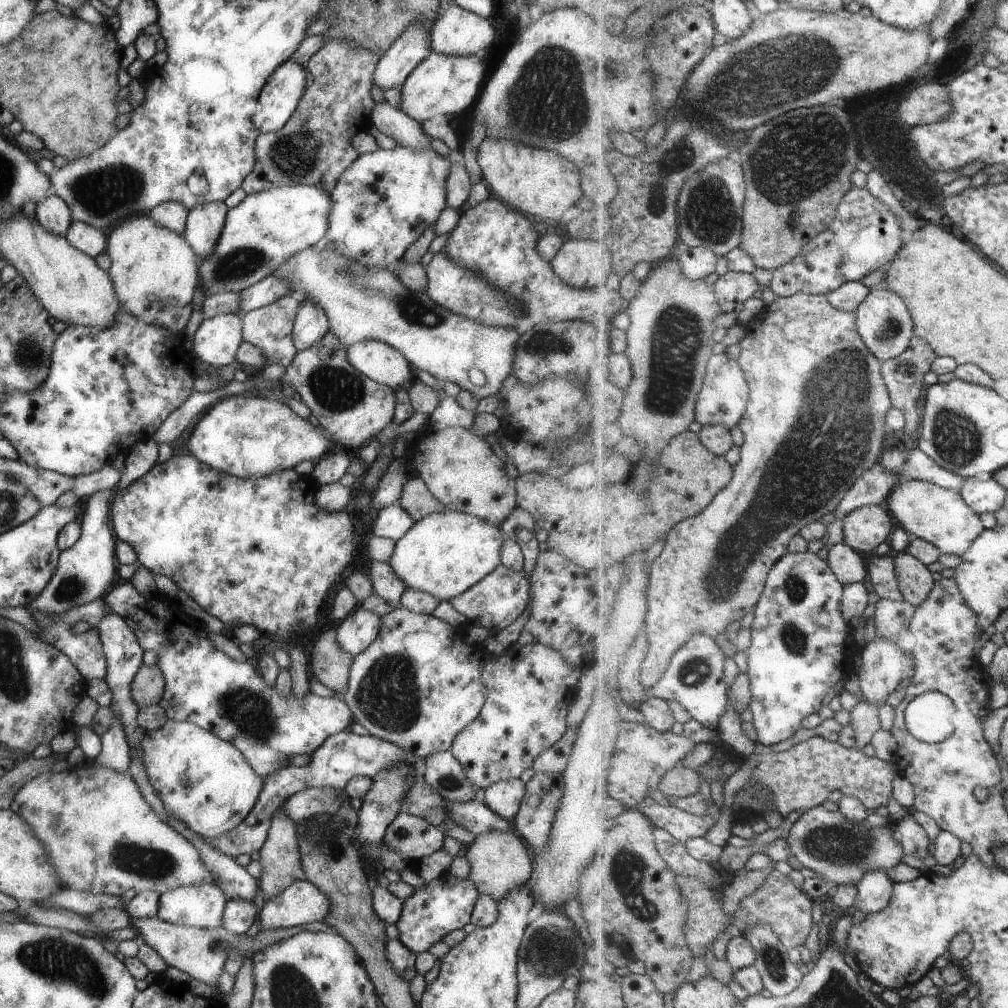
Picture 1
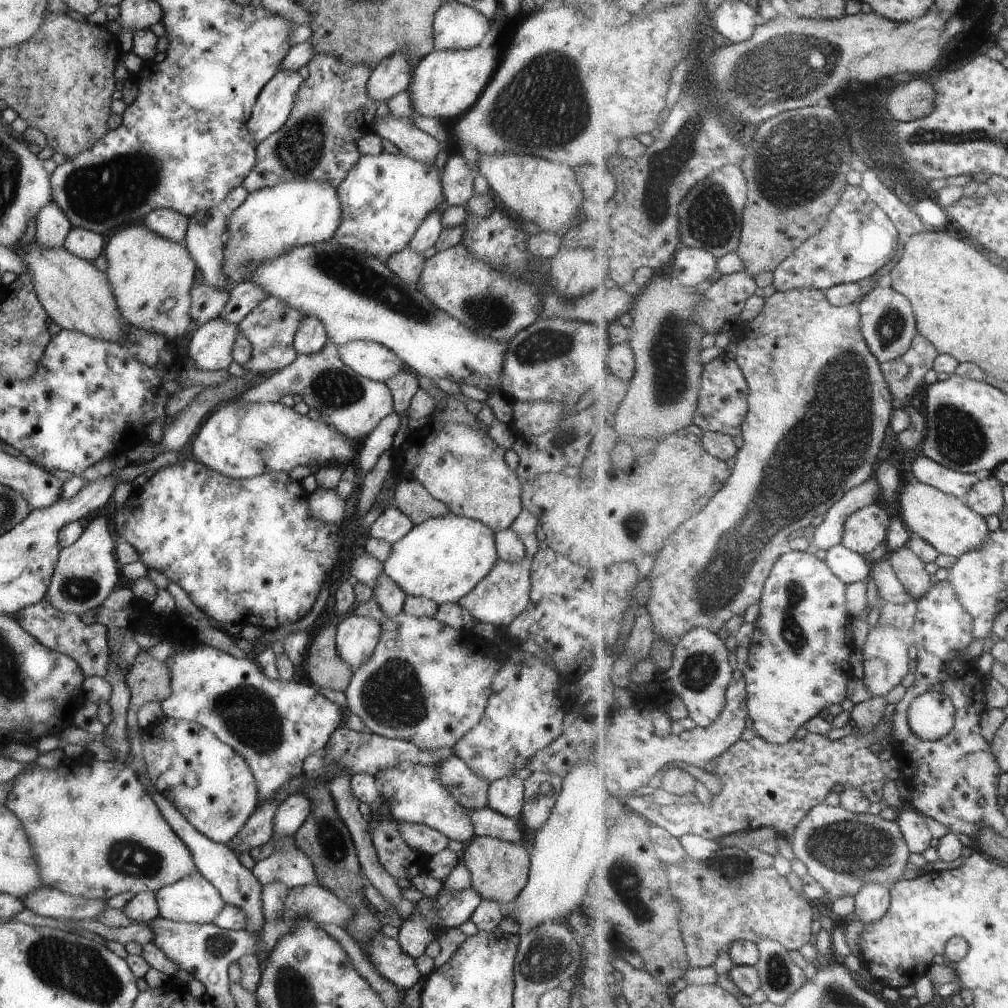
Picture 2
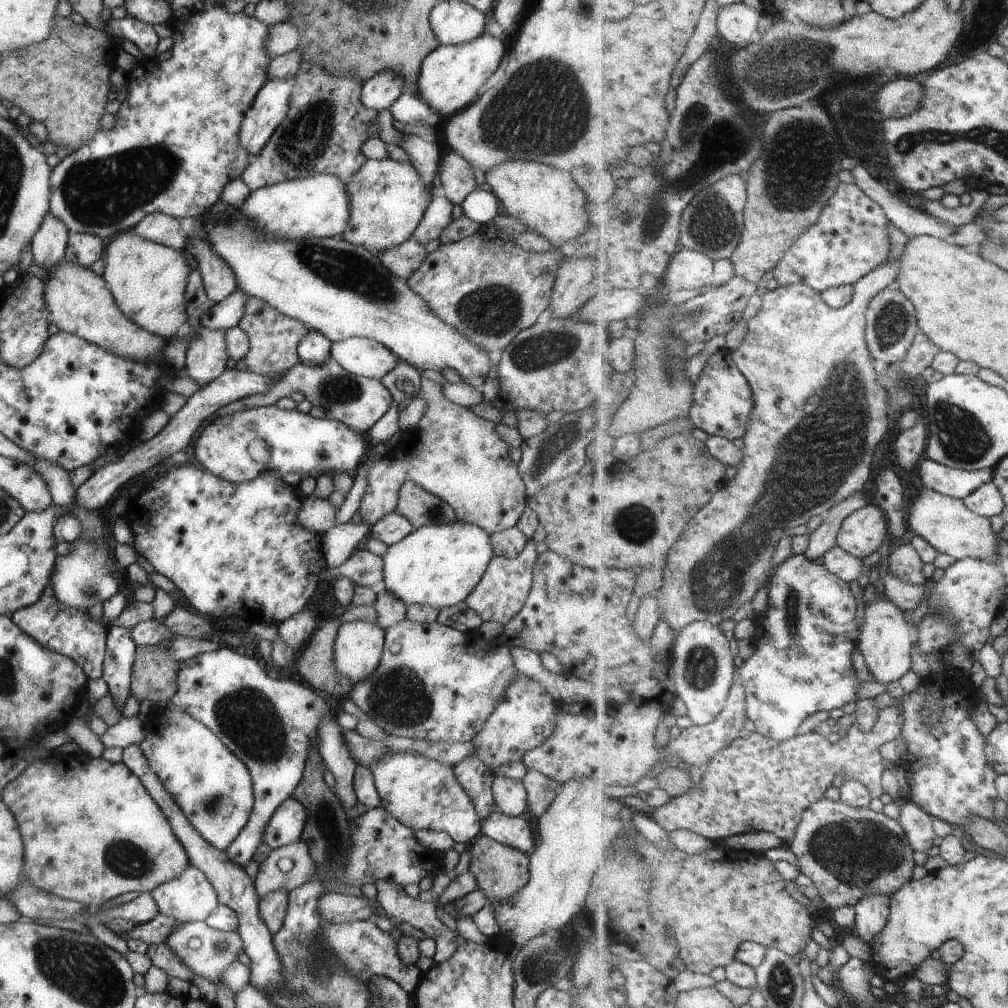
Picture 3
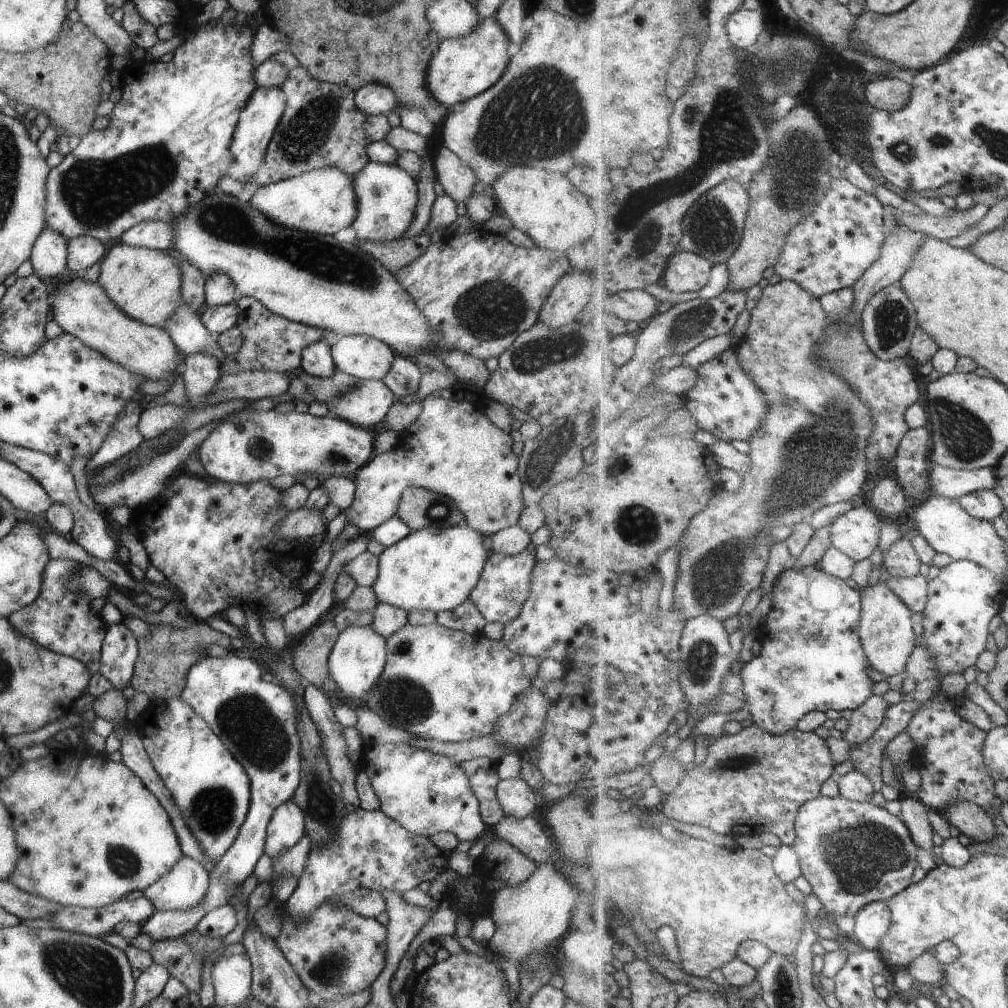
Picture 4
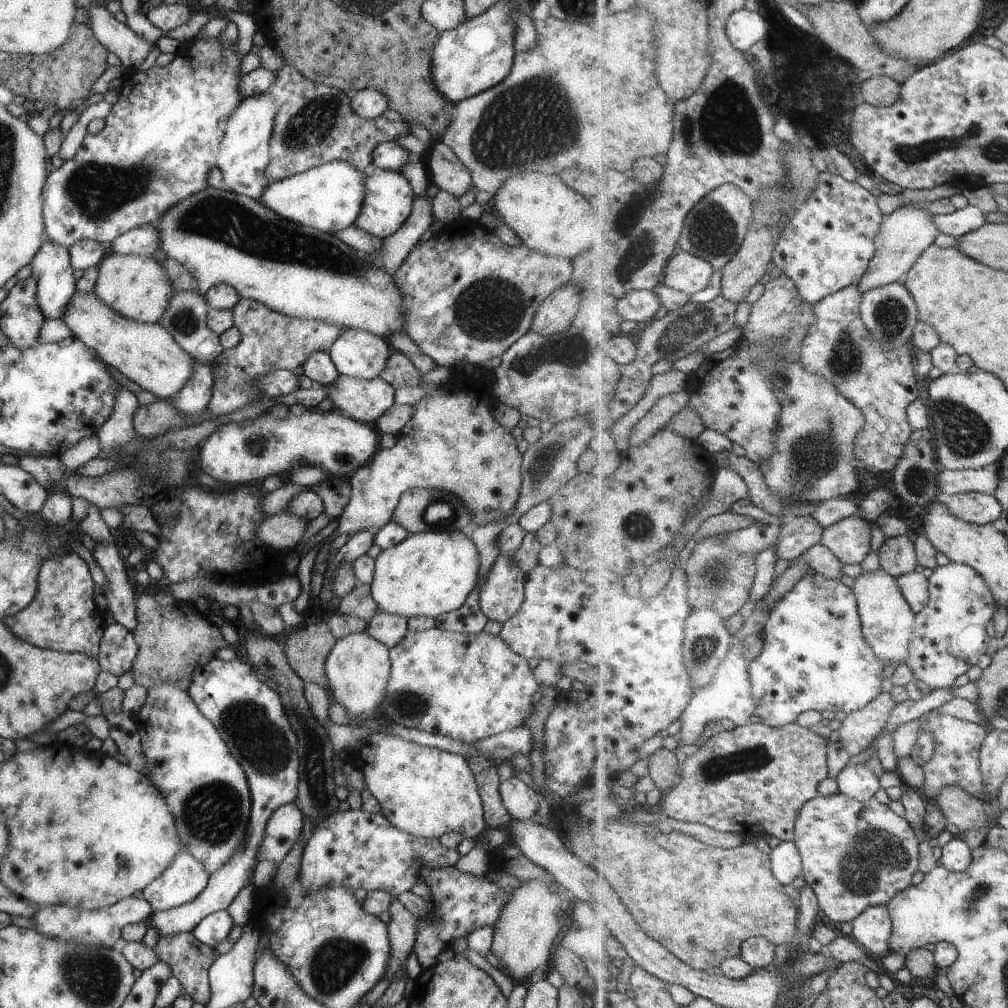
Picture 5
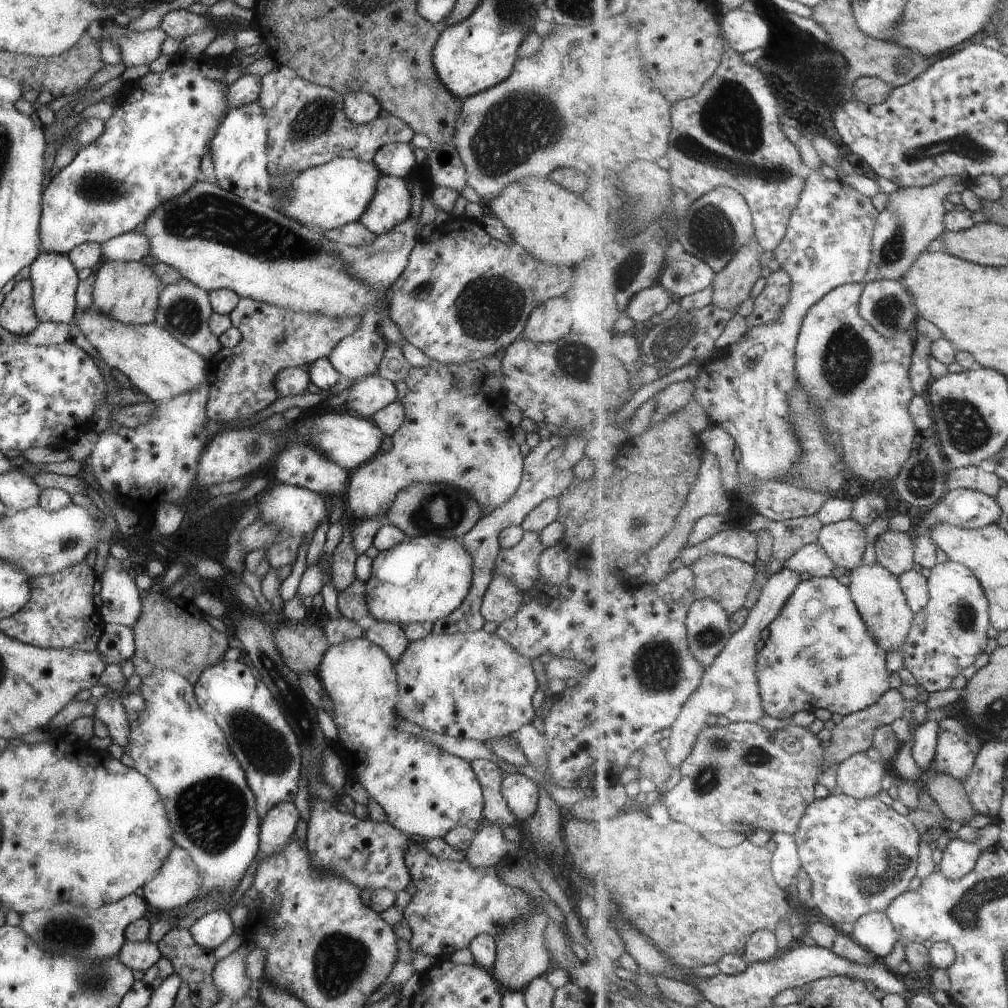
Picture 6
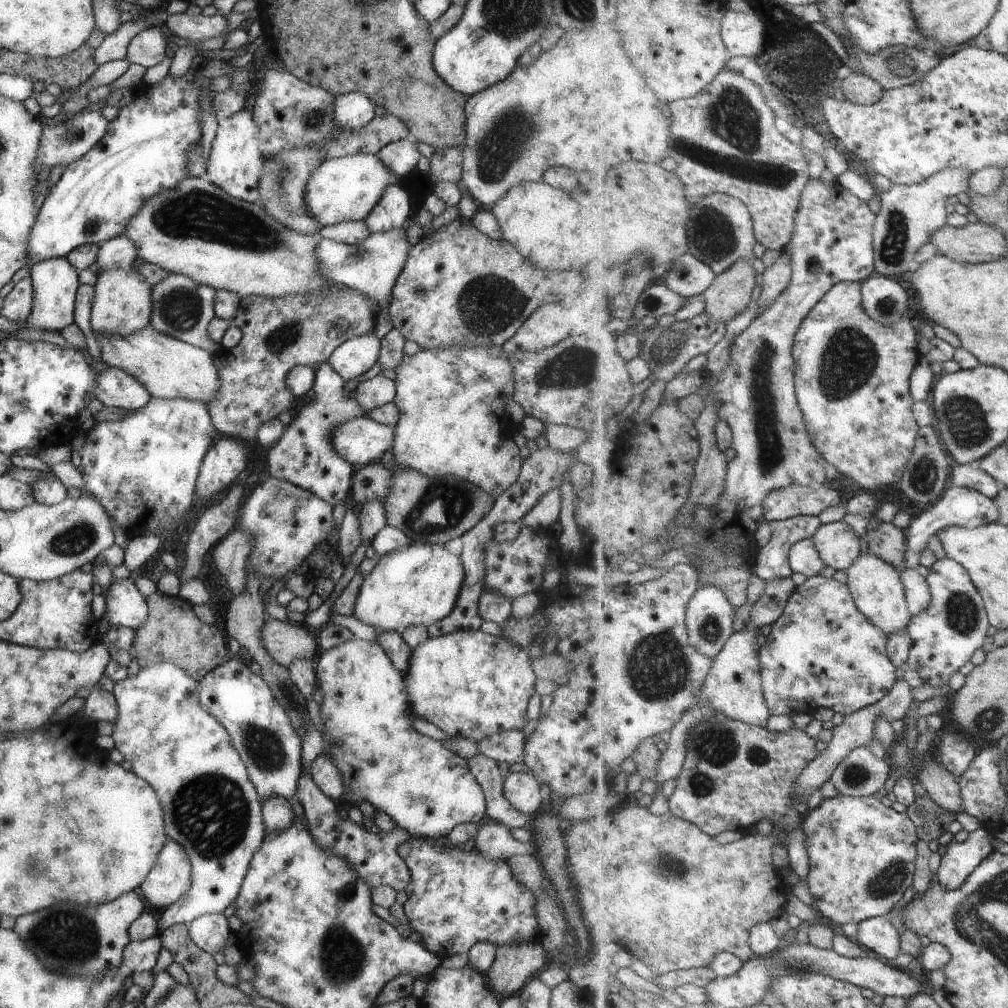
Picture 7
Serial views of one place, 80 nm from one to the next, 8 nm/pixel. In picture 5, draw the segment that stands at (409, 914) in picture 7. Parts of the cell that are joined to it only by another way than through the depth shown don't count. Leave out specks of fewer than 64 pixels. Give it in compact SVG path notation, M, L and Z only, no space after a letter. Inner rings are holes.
M422 865L418 869L418 877L429 886L427 913L416 917L416 937L412 944L421 969L433 966L437 955L446 947L450 947L456 938L466 936L476 928L496 923L502 906L507 903L509 890L498 888L483 877L461 872L455 866L429 869Z

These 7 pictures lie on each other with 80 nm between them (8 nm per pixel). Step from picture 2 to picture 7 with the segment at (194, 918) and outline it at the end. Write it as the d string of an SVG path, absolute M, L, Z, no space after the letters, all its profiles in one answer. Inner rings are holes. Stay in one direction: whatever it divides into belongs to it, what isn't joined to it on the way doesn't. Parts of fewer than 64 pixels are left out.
M167 838L139 890L151 906L167 908L189 888L191 869L185 849Z

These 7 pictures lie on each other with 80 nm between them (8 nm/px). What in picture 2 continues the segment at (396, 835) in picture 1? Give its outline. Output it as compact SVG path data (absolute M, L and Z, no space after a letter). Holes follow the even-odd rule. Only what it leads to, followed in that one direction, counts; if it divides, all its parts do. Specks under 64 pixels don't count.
M405 821L395 822L401 840L403 840L407 846L419 852L430 856L443 850L448 845L448 838L443 836L443 833L440 833L438 830L417 823Z

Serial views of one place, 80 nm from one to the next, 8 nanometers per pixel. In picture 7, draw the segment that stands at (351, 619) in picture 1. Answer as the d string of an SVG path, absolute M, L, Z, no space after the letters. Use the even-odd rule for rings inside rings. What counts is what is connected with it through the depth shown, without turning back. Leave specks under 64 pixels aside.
M353 636L339 643L337 646L329 647L322 653L318 653L314 673L316 686L323 696L323 701L319 705L321 718L323 719L323 724L325 724L323 733L321 733L323 741L321 753L329 757L333 761L333 766L337 767L342 778L342 783L344 784L343 796L346 800L355 805L358 804L357 802L359 802L359 800L369 802L375 811L379 811L391 817L392 821L395 822L395 826L408 833L410 838L422 837L426 840L436 839L439 836L446 836L455 825L461 823L473 823L474 825L478 825L479 820L483 818L485 812L484 796L479 783L475 781L475 777L471 774L467 766L467 760L449 752L438 740L421 735L409 728L414 716L411 714L411 710L409 710L408 694L404 689L402 676L398 670L395 670L391 661L383 652L383 649L375 641L358 639Z

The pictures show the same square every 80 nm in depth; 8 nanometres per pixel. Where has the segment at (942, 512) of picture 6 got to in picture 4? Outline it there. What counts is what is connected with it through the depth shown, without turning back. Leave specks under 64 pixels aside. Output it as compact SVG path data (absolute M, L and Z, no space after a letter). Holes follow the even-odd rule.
M993 489L977 491L959 500L962 507L979 520L992 522L1004 511L1003 501Z

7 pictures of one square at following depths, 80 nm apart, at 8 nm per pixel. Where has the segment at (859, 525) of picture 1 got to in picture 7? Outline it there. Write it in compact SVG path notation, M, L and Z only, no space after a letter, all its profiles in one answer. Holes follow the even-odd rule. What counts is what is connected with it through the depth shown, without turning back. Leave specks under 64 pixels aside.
M847 522L822 524L812 538L823 562L835 570L849 570L861 557L861 537Z

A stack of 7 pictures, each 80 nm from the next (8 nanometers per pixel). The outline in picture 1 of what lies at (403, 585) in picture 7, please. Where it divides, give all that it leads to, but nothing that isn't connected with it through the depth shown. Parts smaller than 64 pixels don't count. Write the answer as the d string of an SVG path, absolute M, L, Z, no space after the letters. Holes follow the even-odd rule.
M445 509L415 521L411 528L395 541L388 563L407 588L432 594L439 601L448 601L451 597L467 590L467 587L475 584L500 564L499 551L504 538L497 525L467 513Z

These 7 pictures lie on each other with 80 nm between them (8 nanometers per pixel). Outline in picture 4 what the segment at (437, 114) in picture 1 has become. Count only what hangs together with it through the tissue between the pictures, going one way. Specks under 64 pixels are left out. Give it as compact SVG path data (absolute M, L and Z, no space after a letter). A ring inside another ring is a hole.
M494 16L480 20L474 29L462 37L441 39L427 63L424 84L428 93L441 105L451 106L483 92L506 67L509 60L507 47L506 34L494 21Z

